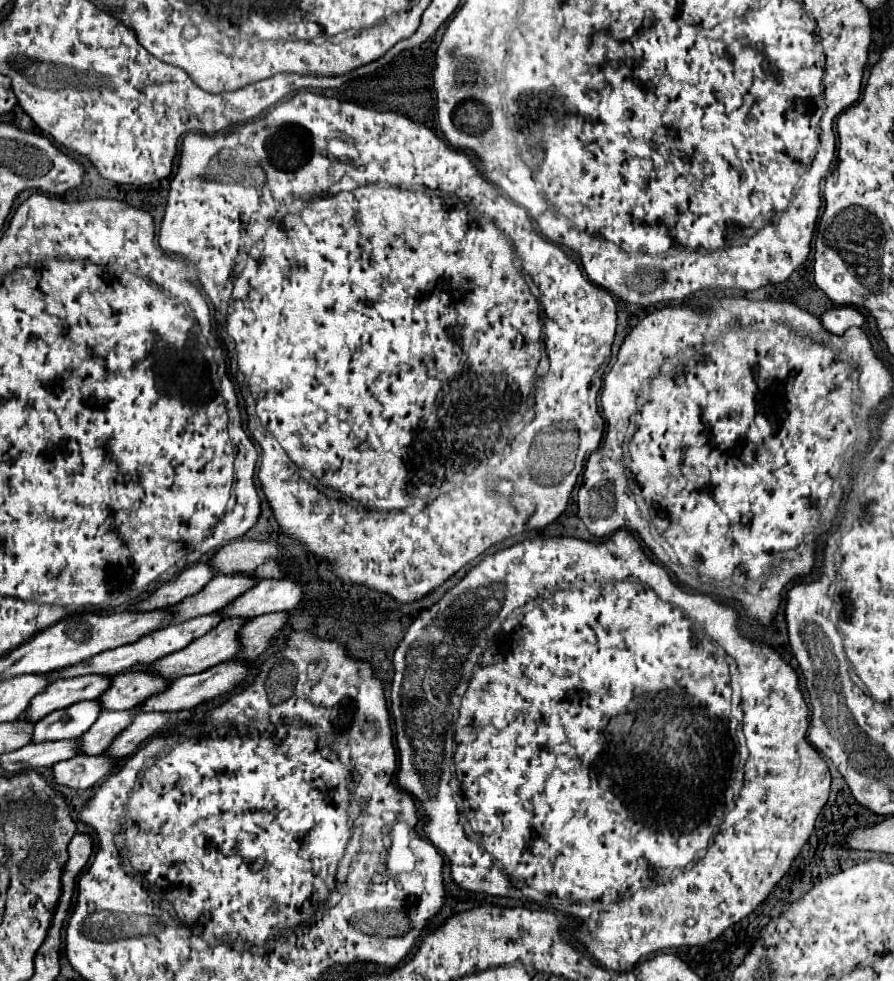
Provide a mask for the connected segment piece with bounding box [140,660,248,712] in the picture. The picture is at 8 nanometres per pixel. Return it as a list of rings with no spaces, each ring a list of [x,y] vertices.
[[[230,660],[230,662],[222,662],[222,664],[218,664],[218,666],[212,666],[210,670],[204,670],[204,672],[200,672],[200,674],[182,676],[182,678],[174,680],[170,686],[166,686],[166,690],[148,696],[148,698],[140,704],[140,710],[142,710],[142,712],[178,712],[178,710],[194,708],[194,706],[198,706],[198,704],[204,702],[204,700],[212,700],[212,698],[216,698],[216,696],[220,696],[220,694],[230,692],[238,682],[242,682],[242,680],[246,678],[246,672],[248,672],[248,664]]]

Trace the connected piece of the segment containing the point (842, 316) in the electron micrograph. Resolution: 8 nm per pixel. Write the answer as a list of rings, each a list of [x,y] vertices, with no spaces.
[[[834,306],[826,310],[820,318],[824,328],[830,330],[832,334],[844,334],[852,326],[862,328],[866,324],[866,316],[852,306]]]

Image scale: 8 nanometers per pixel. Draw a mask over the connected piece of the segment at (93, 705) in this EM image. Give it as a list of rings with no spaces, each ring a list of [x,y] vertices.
[[[82,700],[64,710],[52,712],[34,726],[32,744],[78,738],[96,722],[100,714],[102,706],[96,700]]]

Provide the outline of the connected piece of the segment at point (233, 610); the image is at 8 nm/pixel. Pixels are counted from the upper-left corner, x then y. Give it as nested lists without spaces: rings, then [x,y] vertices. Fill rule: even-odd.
[[[294,578],[282,580],[262,580],[254,588],[246,590],[220,612],[224,618],[256,618],[270,612],[288,612],[302,598],[302,586]]]

